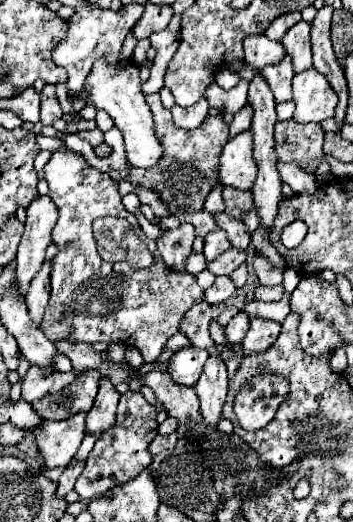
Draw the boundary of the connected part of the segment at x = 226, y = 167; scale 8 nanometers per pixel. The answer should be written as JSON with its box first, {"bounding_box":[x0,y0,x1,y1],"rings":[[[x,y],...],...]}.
{"bounding_box":[219,131,257,191],"rings":[[[251,131],[237,135],[227,141],[221,153],[219,181],[223,187],[235,187],[241,191],[251,191],[257,175],[257,165],[253,159],[253,137]]]}

